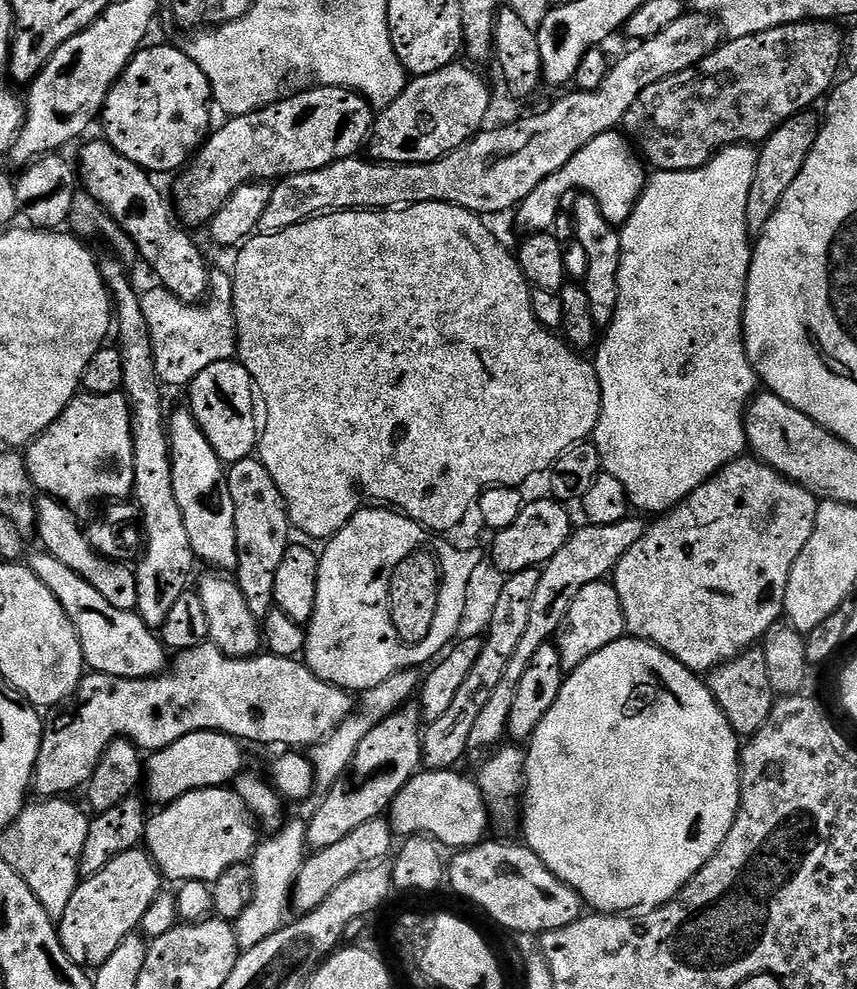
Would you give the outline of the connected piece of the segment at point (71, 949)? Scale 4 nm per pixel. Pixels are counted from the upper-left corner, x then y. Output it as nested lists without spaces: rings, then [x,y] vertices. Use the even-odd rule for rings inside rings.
[[[137,846],[114,856],[98,874],[79,881],[66,912],[58,919],[60,941],[66,954],[81,966],[105,964],[125,938],[139,929],[142,914],[150,910],[150,902],[154,902],[160,891],[160,869],[143,847]]]

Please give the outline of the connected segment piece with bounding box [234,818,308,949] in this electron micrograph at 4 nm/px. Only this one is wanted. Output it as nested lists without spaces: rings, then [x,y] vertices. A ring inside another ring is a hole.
[[[289,819],[283,827],[273,833],[265,843],[259,843],[250,861],[253,880],[253,896],[243,914],[235,921],[236,936],[243,949],[252,948],[270,934],[285,925],[286,914],[291,909],[291,894],[298,870],[308,856],[307,821]]]

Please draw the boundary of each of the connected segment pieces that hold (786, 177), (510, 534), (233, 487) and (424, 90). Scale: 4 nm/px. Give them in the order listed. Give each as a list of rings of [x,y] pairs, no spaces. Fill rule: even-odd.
[[[805,110],[791,116],[785,124],[779,124],[773,130],[768,139],[759,145],[756,154],[756,169],[754,170],[754,182],[750,186],[750,198],[746,198],[746,222],[749,233],[758,234],[774,218],[774,210],[778,210],[778,202],[790,190],[794,178],[806,166],[806,158],[814,146],[814,142],[820,133],[821,117],[815,116],[815,111]]]
[[[529,499],[518,514],[518,518],[514,518],[513,524],[491,537],[493,566],[498,571],[504,572],[503,574],[511,574],[527,568],[540,568],[550,558],[554,558],[554,554],[558,554],[558,550],[566,546],[574,531],[572,516],[564,508],[567,507],[559,500]]]
[[[249,458],[227,469],[230,498],[234,498],[234,526],[238,534],[238,566],[234,570],[236,585],[250,606],[250,614],[263,618],[274,607],[274,577],[282,554],[286,554],[294,529],[288,522],[288,507],[270,478],[270,470],[258,458]]]
[[[463,63],[409,79],[402,94],[398,94],[390,106],[379,109],[366,145],[367,155],[373,161],[429,164],[458,150],[485,127],[484,119],[492,108],[492,92],[474,69],[467,68],[472,66]]]

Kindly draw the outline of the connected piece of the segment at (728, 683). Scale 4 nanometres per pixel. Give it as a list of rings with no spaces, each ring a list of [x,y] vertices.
[[[760,646],[748,648],[741,656],[711,668],[706,673],[706,683],[737,736],[750,737],[766,726],[766,718],[770,718],[770,710],[776,704],[778,695],[771,689],[766,657]]]

